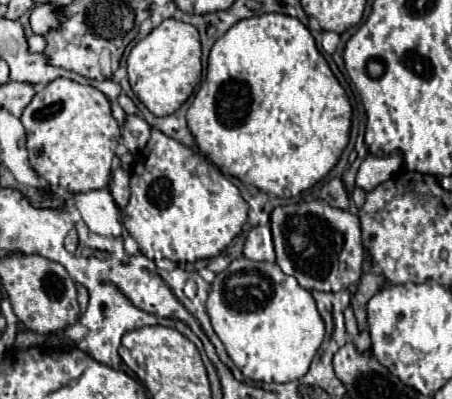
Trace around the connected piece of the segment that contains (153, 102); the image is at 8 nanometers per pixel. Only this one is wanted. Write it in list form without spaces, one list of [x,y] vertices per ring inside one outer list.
[[[175,18],[163,20],[143,40],[139,40],[127,58],[129,84],[139,100],[155,114],[173,114],[201,82],[201,40],[195,26],[179,22]]]

